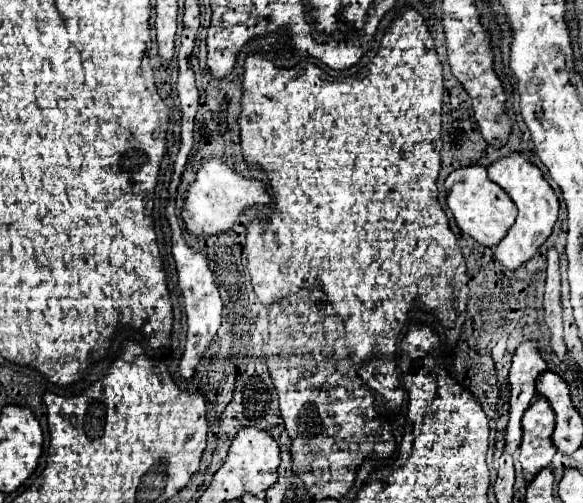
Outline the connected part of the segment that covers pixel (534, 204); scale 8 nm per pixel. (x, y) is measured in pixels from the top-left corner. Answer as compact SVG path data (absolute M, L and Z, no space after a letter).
M518 152L494 162L488 168L488 178L494 184L498 184L502 190L506 190L506 194L518 206L518 218L516 218L514 226L500 240L500 244L494 248L496 258L508 270L516 270L522 264L526 264L538 252L538 248L546 242L546 238L552 234L554 222L558 218L558 198L556 198L554 190L550 188L550 184L544 180L542 172Z

